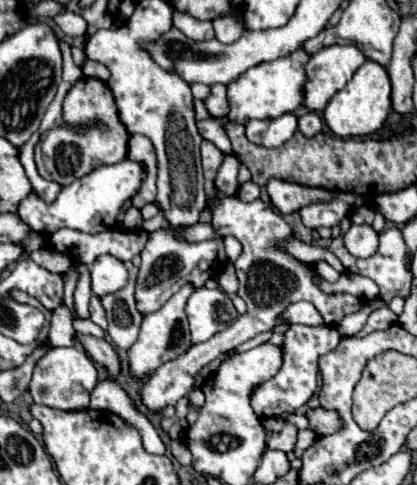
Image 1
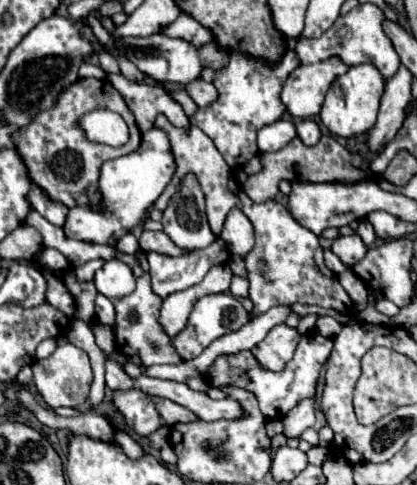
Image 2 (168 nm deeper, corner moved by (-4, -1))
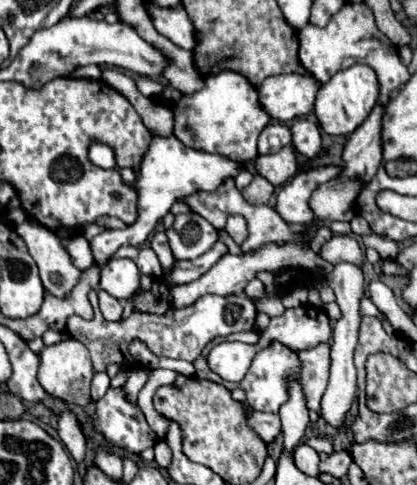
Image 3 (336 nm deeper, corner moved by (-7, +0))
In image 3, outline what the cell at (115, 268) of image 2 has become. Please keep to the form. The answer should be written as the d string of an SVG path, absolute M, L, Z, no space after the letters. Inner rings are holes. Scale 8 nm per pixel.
M129 258L111 260L101 268L101 282L99 286L117 300L131 298L139 288L139 276L135 262Z

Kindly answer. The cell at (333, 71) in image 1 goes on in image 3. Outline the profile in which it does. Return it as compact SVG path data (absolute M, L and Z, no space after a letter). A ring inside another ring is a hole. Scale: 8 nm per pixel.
M293 72L271 76L257 90L269 116L279 122L289 122L313 112L319 88L321 82L317 82L313 76Z

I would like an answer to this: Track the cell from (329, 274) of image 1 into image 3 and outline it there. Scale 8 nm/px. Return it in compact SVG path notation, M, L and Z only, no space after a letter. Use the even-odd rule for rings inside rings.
M363 296L361 304L359 304L359 314L361 314L361 316L375 316L375 318L379 318L379 320L385 318L385 316L377 310L377 306L373 304L373 300L367 298L367 296Z

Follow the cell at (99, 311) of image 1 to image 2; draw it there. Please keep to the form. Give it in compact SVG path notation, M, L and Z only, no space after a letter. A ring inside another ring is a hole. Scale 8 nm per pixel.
M98 295L96 297L96 319L102 325L114 325L114 305L104 295Z

